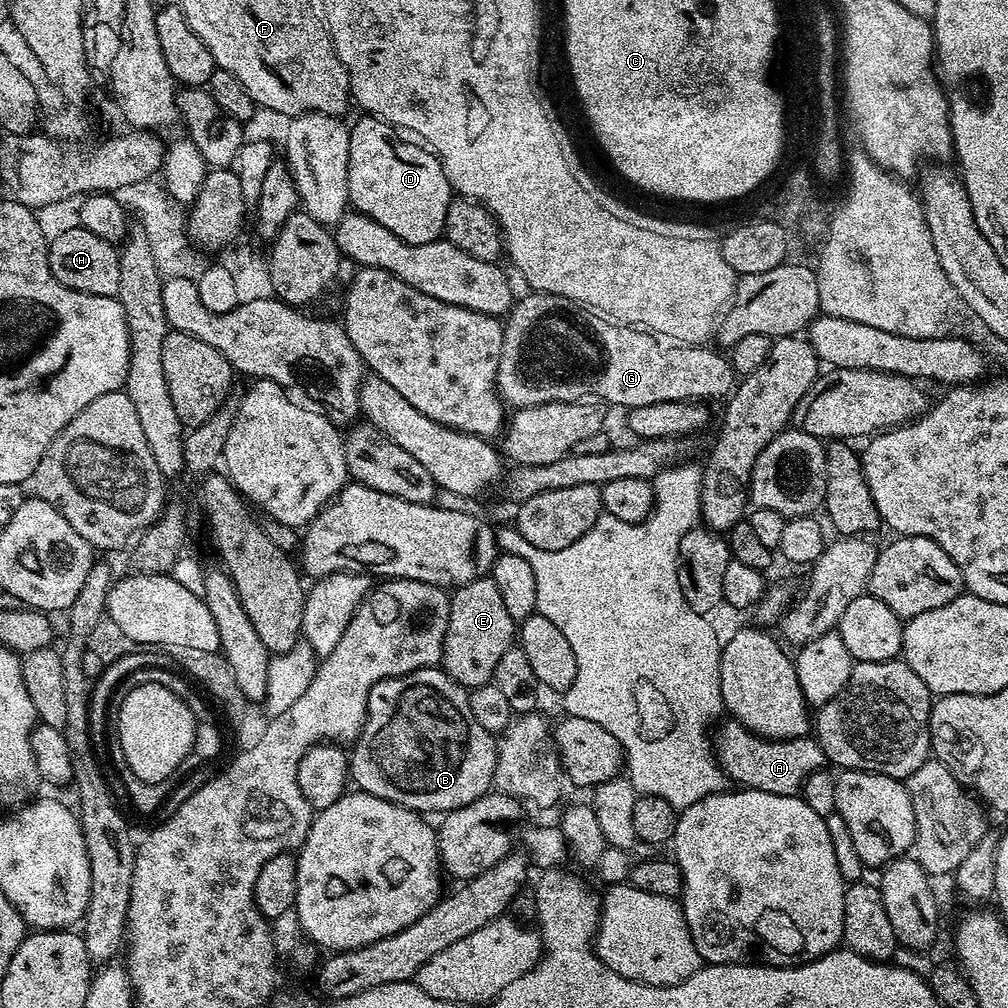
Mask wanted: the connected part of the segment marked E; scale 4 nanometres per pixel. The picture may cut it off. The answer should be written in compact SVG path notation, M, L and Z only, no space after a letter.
M481 578L463 584L451 593L450 622L446 626L442 667L450 679L469 690L492 683L494 666L498 658L514 646L518 636L518 624L510 618L498 586L491 578Z

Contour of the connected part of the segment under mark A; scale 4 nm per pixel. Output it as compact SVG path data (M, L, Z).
M731 718L725 719L715 729L714 751L716 763L720 765L720 769L731 783L733 780L733 785L783 796L797 795L803 788L806 778L821 771L826 764L819 740L811 735L789 740L768 740L765 736L754 734L749 728Z

